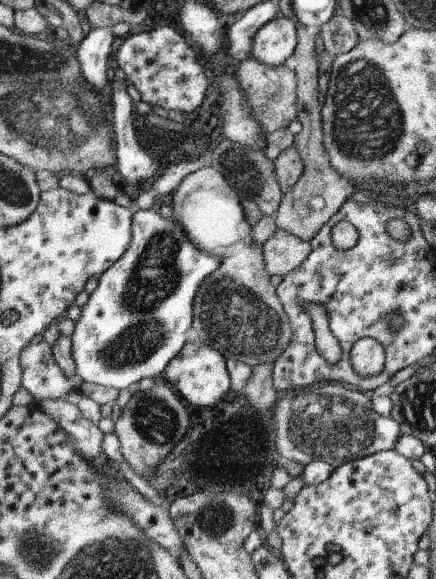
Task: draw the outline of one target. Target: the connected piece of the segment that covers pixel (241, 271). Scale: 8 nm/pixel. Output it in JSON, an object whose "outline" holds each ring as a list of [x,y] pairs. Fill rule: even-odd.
{"outline":[[[202,167],[187,174],[176,186],[176,190],[168,198],[156,196],[156,206],[162,202],[169,202],[173,206],[174,219],[182,226],[184,236],[189,239],[198,250],[210,256],[222,258],[222,265],[213,274],[206,276],[206,281],[198,288],[194,298],[193,326],[189,336],[198,344],[212,346],[228,360],[239,360],[251,367],[260,362],[274,363],[283,354],[292,339],[292,328],[288,324],[288,315],[276,292],[276,281],[266,270],[264,264],[264,244],[254,244],[252,240],[252,226],[245,219],[242,208],[243,197],[230,186],[227,179],[219,170]]]}

